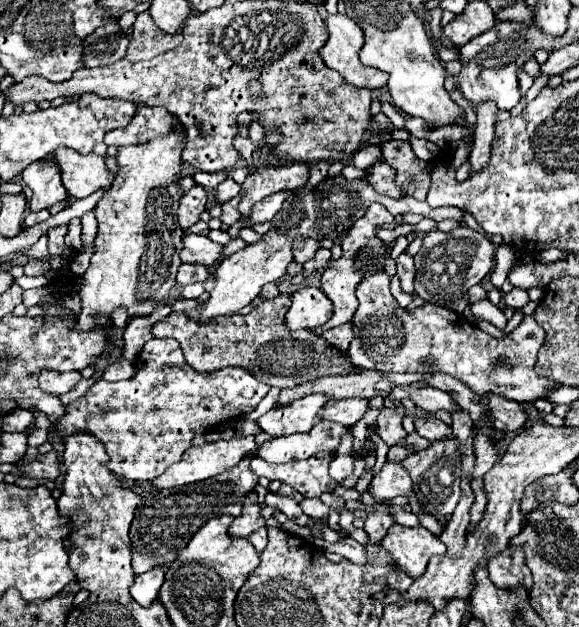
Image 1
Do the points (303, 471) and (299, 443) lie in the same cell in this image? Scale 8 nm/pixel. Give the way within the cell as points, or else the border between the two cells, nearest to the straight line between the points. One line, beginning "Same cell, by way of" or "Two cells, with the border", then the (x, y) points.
Two cells, with the border (256, 453), (269, 464), (284, 464), (305, 461), (320, 451), (334, 452)

